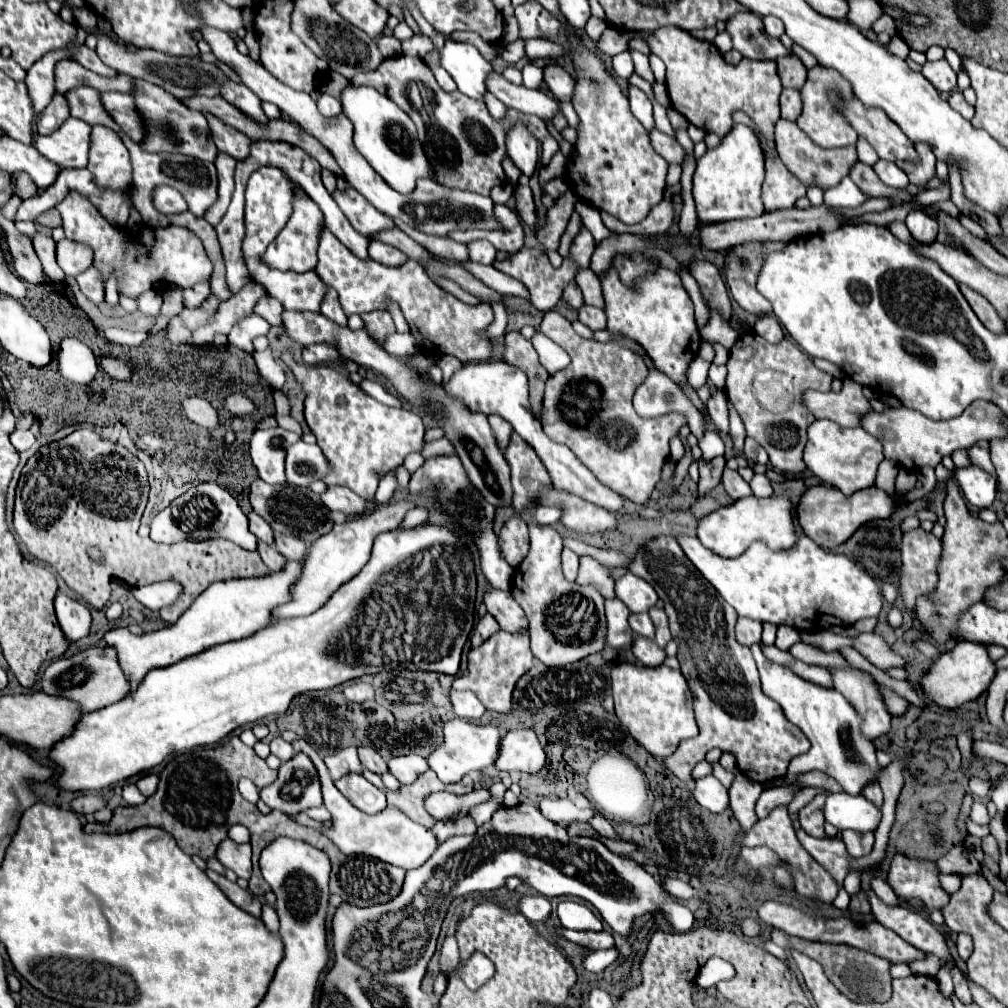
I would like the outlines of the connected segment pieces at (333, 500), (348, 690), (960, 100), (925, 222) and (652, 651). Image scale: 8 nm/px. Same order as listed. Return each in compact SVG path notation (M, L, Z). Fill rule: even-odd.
M326 488L326 492L322 494L324 506L330 510L340 510L346 516L354 516L354 514L362 514L364 512L364 500L360 500L360 496L356 496L356 492L348 490L348 488Z
M348 682L344 686L344 696L350 702L366 702L366 700L374 700L374 690L370 684L364 682Z
M952 92L952 94L948 96L948 102L950 102L950 106L952 106L956 112L960 112L966 120L972 120L972 116L974 116L974 106L970 106L960 92Z
M910 212L906 216L906 226L908 226L908 230L910 230L910 234L912 234L912 238L916 242L930 244L938 236L938 224L936 224L936 220L932 220L930 216L926 216L924 212Z
M634 636L632 642L632 654L636 656L636 660L640 660L644 666L656 666L662 664L666 654L664 650L650 638L642 638L642 636Z

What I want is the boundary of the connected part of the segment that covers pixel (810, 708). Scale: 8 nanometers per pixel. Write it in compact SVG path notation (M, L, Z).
M760 644L750 646L750 650L762 678L762 692L778 702L784 716L810 740L810 750L790 762L788 776L818 770L834 778L848 794L862 794L864 784L878 782L882 768L878 766L874 744L864 740L864 734L860 732L860 714L856 712L856 708L852 708L852 704L848 704L848 700L834 688L816 686L808 680L802 680L788 668L766 660Z

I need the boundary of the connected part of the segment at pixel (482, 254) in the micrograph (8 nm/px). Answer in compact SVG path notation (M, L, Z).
M474 240L468 242L468 256L472 262L492 264L496 260L496 248L488 240Z

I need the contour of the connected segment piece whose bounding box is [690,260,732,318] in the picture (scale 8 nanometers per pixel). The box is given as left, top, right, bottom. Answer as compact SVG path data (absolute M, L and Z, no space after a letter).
M696 260L696 262L690 264L690 272L696 278L696 282L700 284L700 290L702 290L706 304L714 310L720 310L724 314L724 318L730 318L732 306L730 306L720 270L710 262Z

